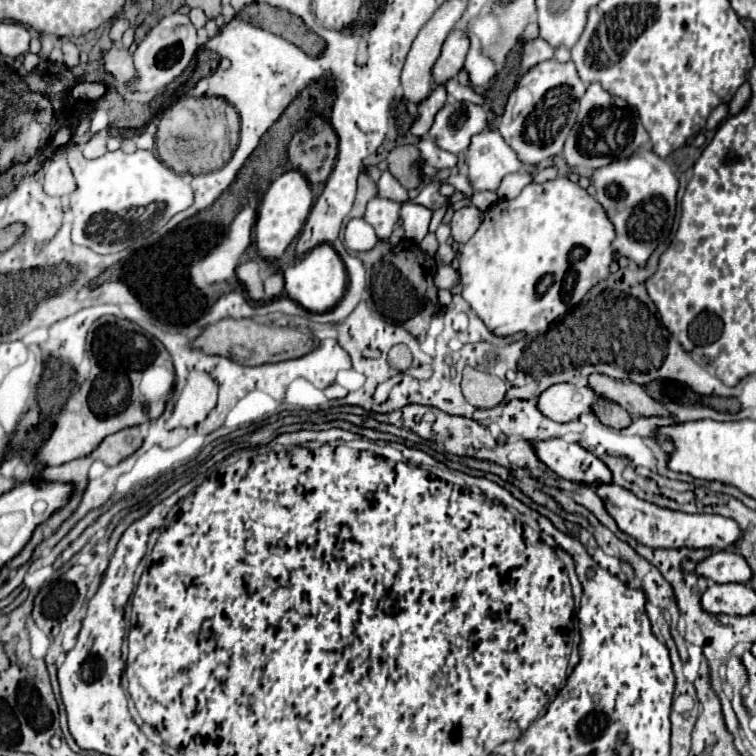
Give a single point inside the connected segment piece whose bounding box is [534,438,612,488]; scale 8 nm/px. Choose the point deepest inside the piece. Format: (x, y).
(569, 460)

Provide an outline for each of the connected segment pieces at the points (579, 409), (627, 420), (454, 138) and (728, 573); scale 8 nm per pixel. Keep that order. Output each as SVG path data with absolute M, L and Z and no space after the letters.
M554 384L538 398L538 408L554 422L566 424L578 420L582 414L592 412L596 404L596 392L592 388L576 388L572 384Z
M600 398L598 404L596 404L596 416L598 416L600 422L604 422L606 426L616 428L616 430L628 428L632 424L632 416L622 406L608 402L604 398Z
M468 102L446 104L430 128L430 136L436 144L452 154L460 154L468 148L470 138L488 126L488 114L482 106Z
M730 550L714 552L710 558L702 560L696 566L696 572L718 584L724 584L724 582L746 584L752 580L752 568L748 566L746 558L742 554L736 554Z

